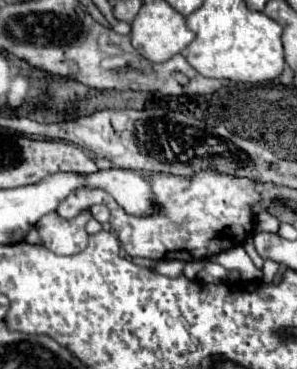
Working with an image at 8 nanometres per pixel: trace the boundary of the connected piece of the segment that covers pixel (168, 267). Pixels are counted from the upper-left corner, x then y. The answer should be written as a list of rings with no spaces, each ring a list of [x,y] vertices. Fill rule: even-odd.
[[[158,261],[154,265],[154,269],[162,275],[170,275],[170,277],[178,277],[182,275],[182,269],[184,269],[184,263],[182,261]]]

